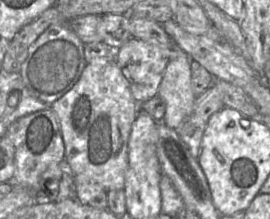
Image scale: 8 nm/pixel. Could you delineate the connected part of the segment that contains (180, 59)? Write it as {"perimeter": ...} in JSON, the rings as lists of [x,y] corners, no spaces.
{"perimeter":[[[172,48],[171,49],[171,59],[170,59],[169,63],[166,66],[162,81],[161,81],[161,83],[159,85],[159,88],[158,88],[157,96],[160,97],[163,100],[164,104],[165,104],[165,114],[162,118],[162,121],[157,121],[157,122],[163,122],[167,127],[169,127],[171,129],[177,129],[182,124],[182,122],[190,115],[190,113],[192,112],[192,109],[194,107],[196,96],[194,95],[194,92],[193,92],[193,89],[192,89],[192,84],[191,84],[190,60],[191,60],[191,58],[188,57],[188,55],[185,52],[183,52],[182,50],[180,50],[178,48]]]}

